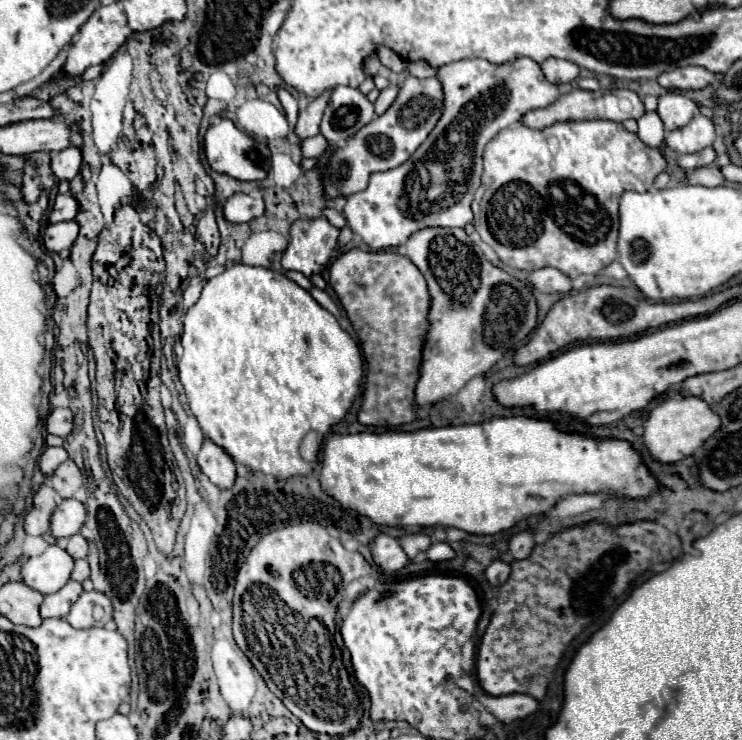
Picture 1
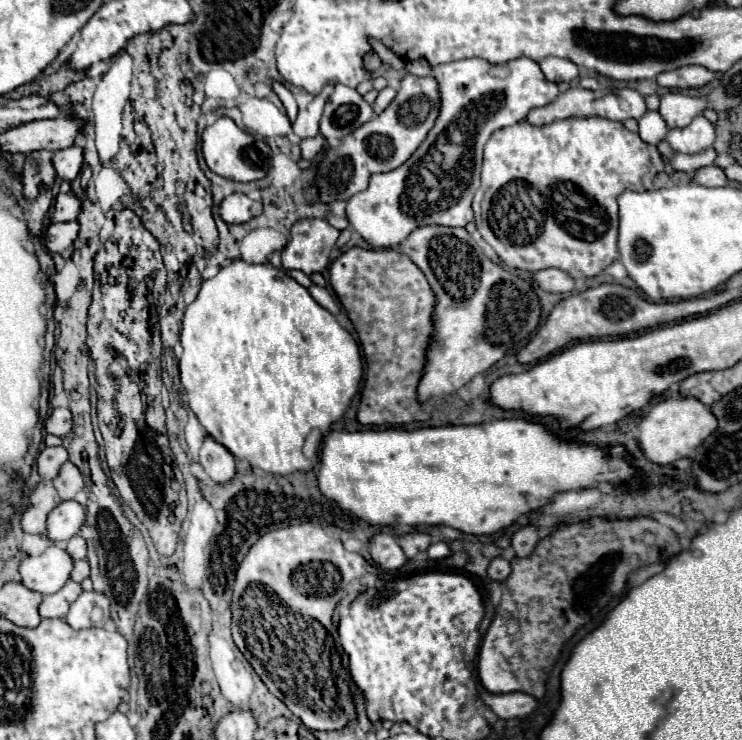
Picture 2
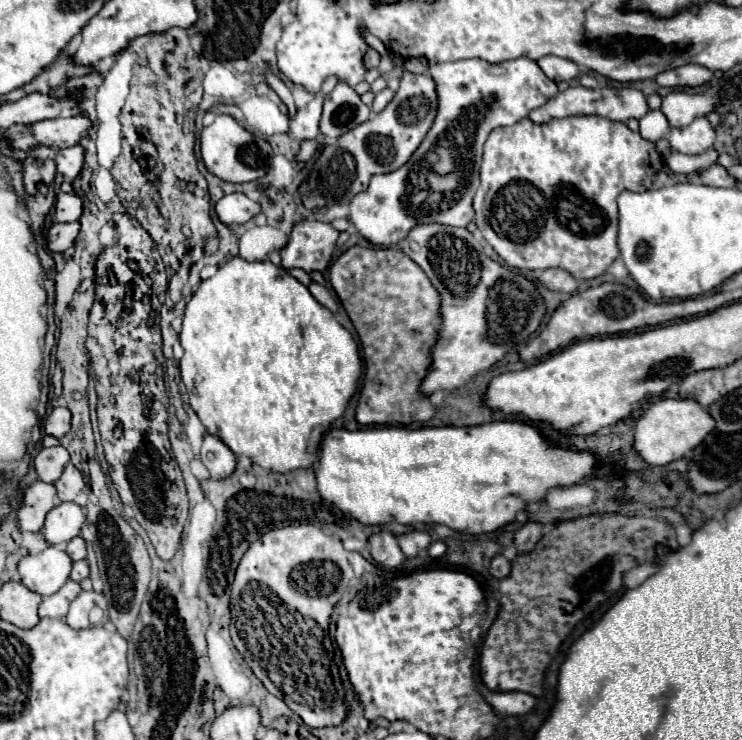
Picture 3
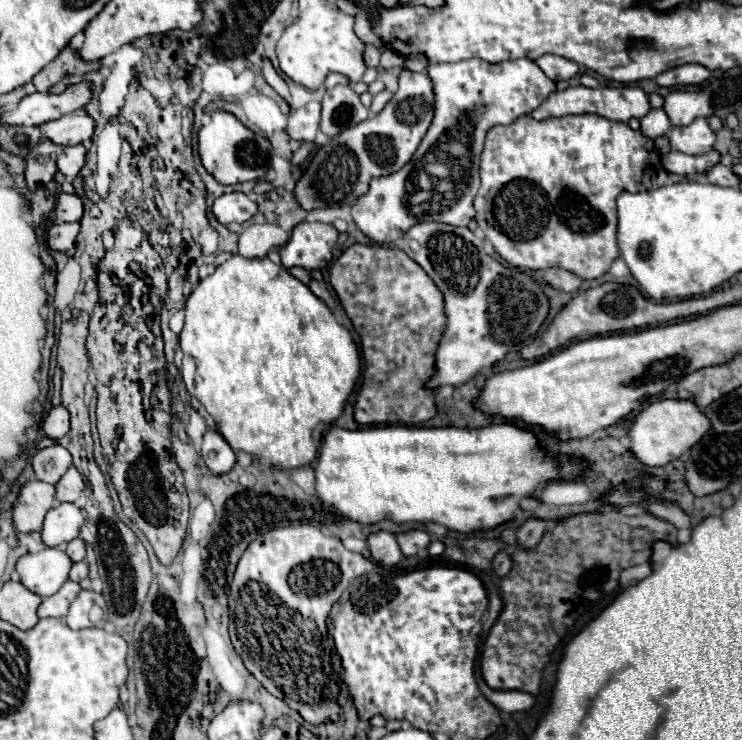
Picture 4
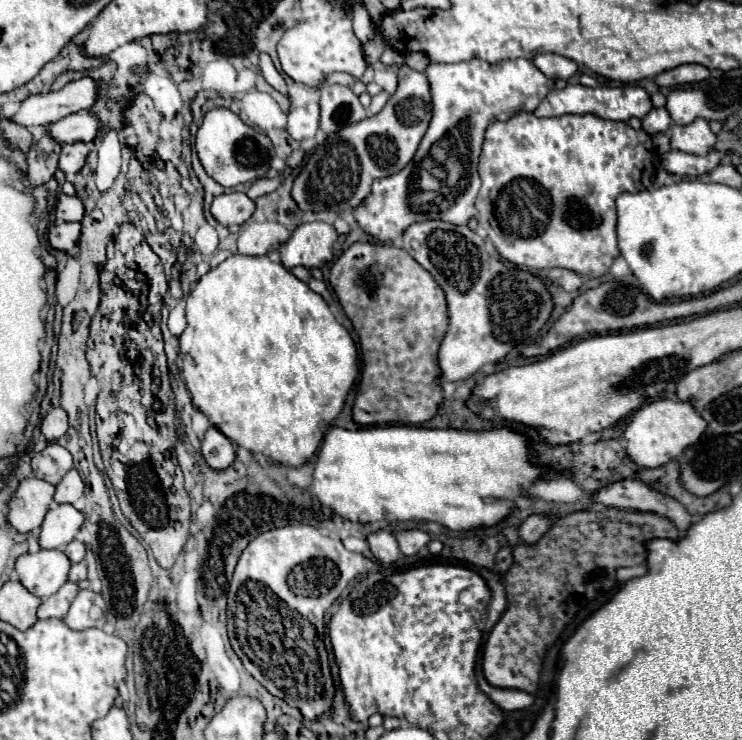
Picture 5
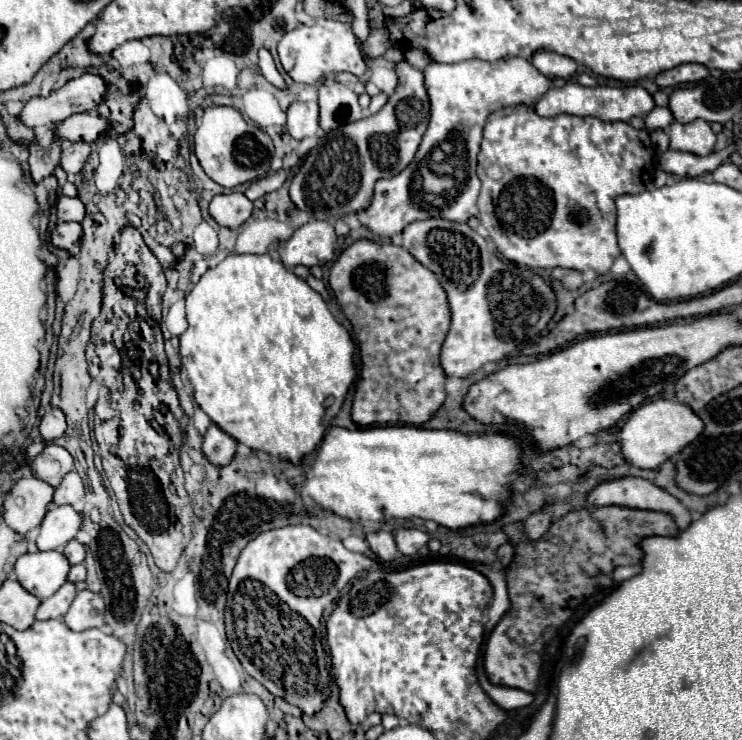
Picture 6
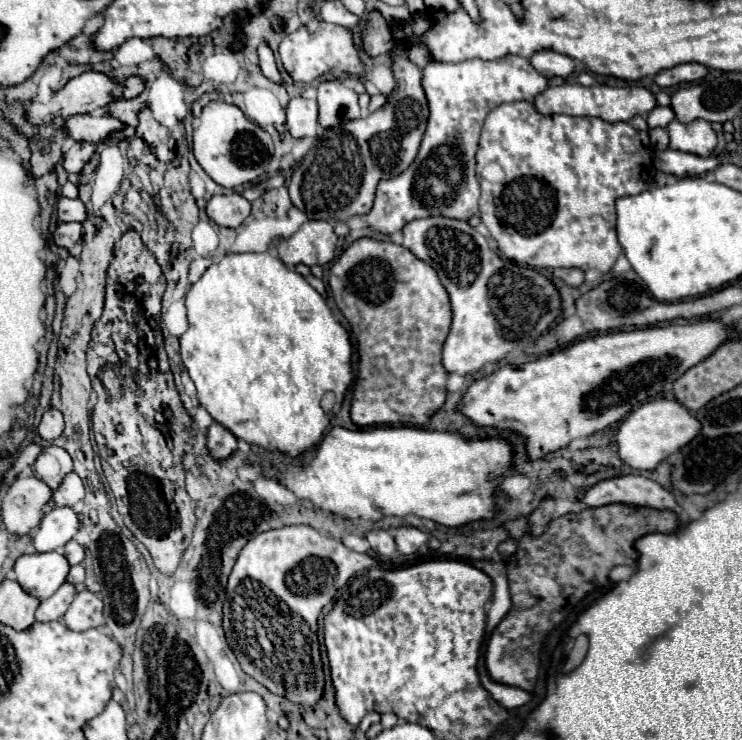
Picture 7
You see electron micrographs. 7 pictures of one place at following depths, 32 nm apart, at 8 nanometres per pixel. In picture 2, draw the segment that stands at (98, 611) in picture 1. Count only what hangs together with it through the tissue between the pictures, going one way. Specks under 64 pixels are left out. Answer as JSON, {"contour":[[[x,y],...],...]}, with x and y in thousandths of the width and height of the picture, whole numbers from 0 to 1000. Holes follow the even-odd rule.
{"contour":[[[111,800],[102,814],[94,819],[94,827],[89,832],[89,841],[102,849],[124,849],[140,841],[146,830],[146,811],[140,803],[132,800]]]}

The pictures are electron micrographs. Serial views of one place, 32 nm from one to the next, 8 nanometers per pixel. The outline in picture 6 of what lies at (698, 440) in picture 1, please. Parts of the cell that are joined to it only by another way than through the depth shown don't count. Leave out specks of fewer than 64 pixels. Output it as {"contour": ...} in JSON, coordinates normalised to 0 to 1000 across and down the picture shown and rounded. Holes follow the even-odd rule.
{"contour":[[[881,541],[873,543],[863,551],[857,551],[846,568],[841,570],[841,576],[836,578],[833,586],[833,600],[836,600],[836,611],[838,619],[857,630],[857,632],[887,632],[892,624],[898,624],[903,616],[914,614],[922,603],[927,603],[933,595],[938,595],[938,589],[946,584],[949,573],[946,568],[919,543],[906,543],[906,541]]]}

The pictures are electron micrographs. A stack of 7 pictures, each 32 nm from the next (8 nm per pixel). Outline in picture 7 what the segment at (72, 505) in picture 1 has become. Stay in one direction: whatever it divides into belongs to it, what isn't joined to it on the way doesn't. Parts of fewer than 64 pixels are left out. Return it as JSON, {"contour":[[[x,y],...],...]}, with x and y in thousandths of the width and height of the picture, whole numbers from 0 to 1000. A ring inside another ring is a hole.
{"contour":[[[73,686],[57,700],[51,719],[43,727],[43,735],[49,746],[81,743],[89,732],[100,727],[100,722],[105,719],[105,711],[108,711],[108,703],[97,686]]]}

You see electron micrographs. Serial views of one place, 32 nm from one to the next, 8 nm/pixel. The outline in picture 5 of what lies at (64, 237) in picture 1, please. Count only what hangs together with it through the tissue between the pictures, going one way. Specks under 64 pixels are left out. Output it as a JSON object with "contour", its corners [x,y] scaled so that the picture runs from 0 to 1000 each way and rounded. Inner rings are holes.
{"contour":[[[78,300],[67,308],[67,330],[70,335],[94,341],[108,322],[108,303],[105,300]]]}

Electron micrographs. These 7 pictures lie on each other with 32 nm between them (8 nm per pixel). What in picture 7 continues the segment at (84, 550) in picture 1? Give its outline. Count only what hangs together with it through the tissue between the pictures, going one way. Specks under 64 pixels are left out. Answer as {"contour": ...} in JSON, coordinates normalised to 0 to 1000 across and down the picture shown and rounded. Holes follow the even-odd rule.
{"contour":[[[94,730],[94,732],[86,738],[86,751],[89,751],[89,757],[94,759],[94,765],[108,762],[108,759],[113,757],[113,741],[111,741],[105,732]]]}

